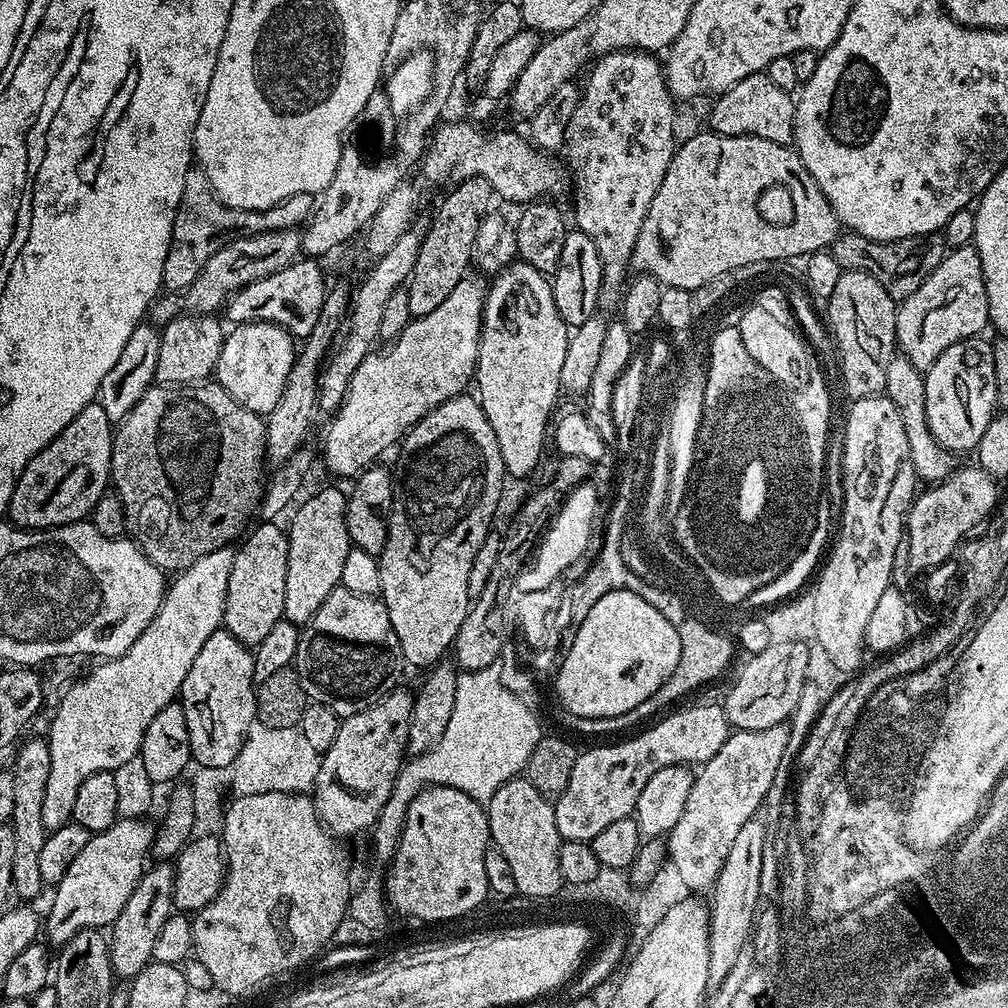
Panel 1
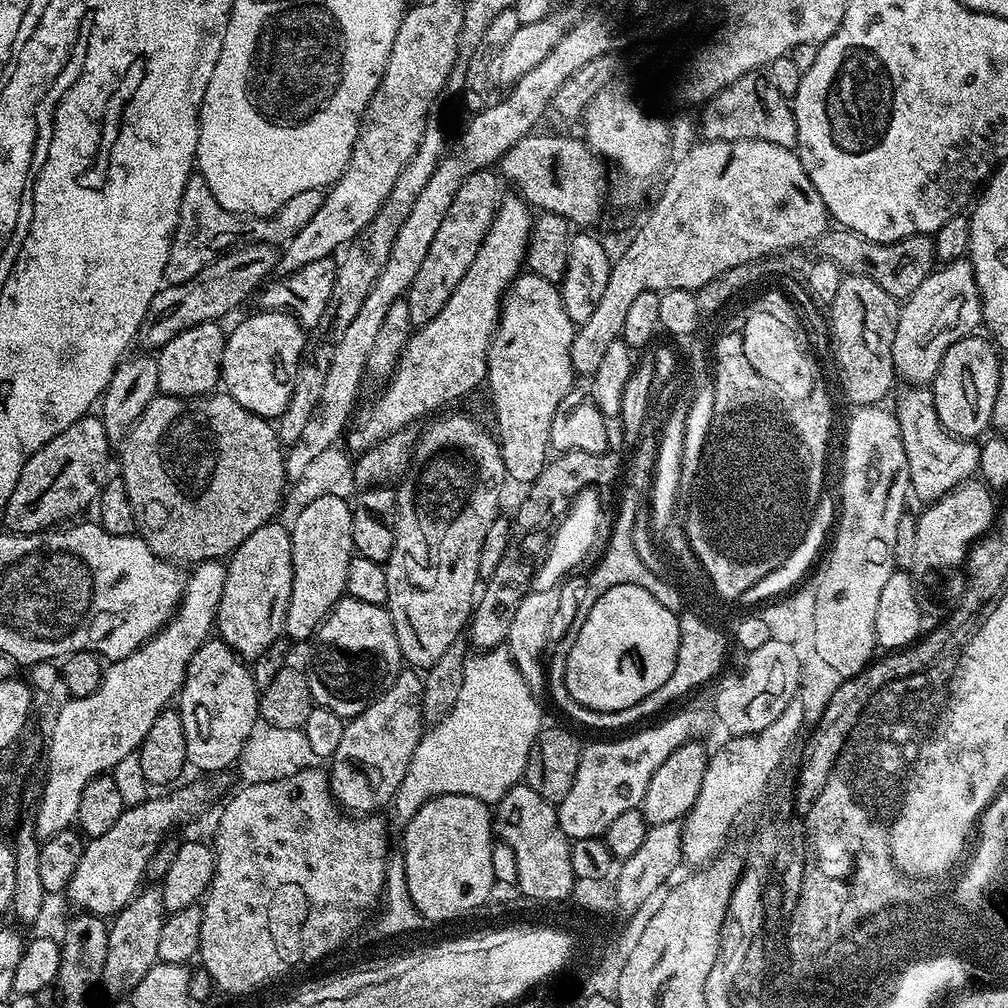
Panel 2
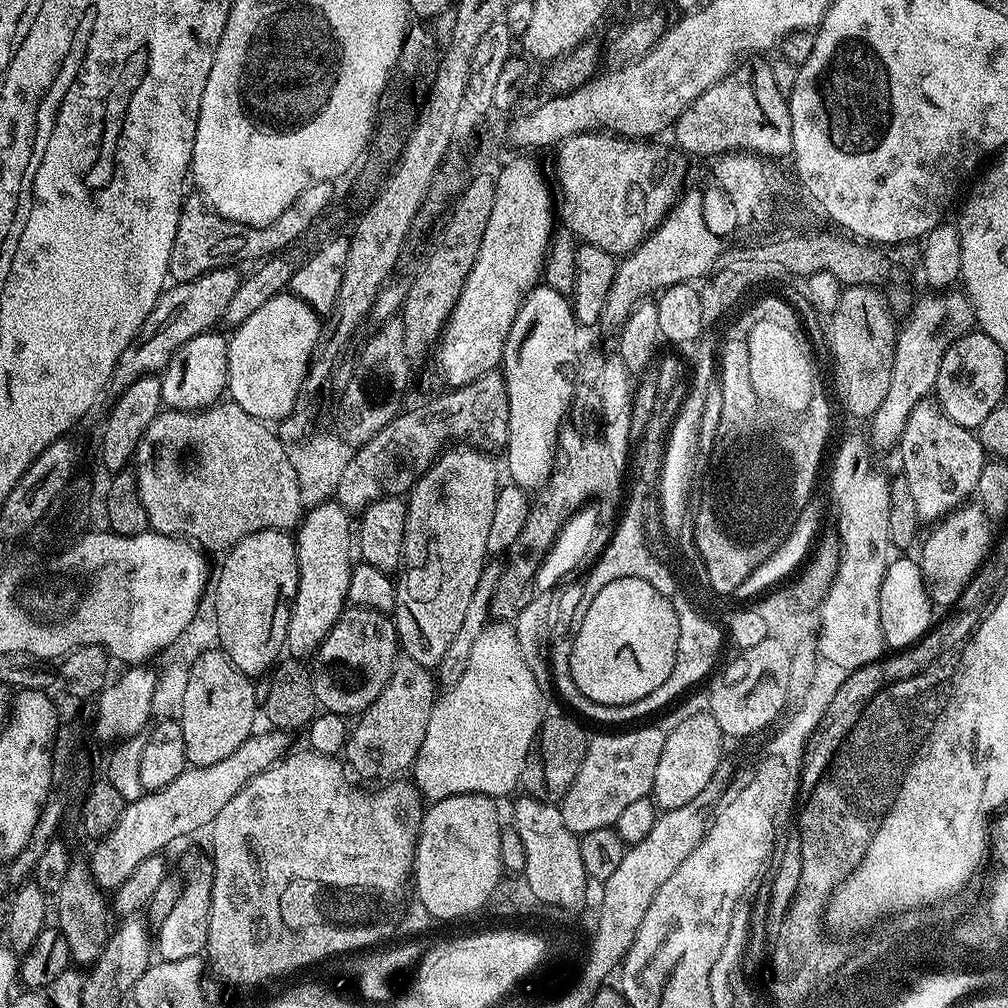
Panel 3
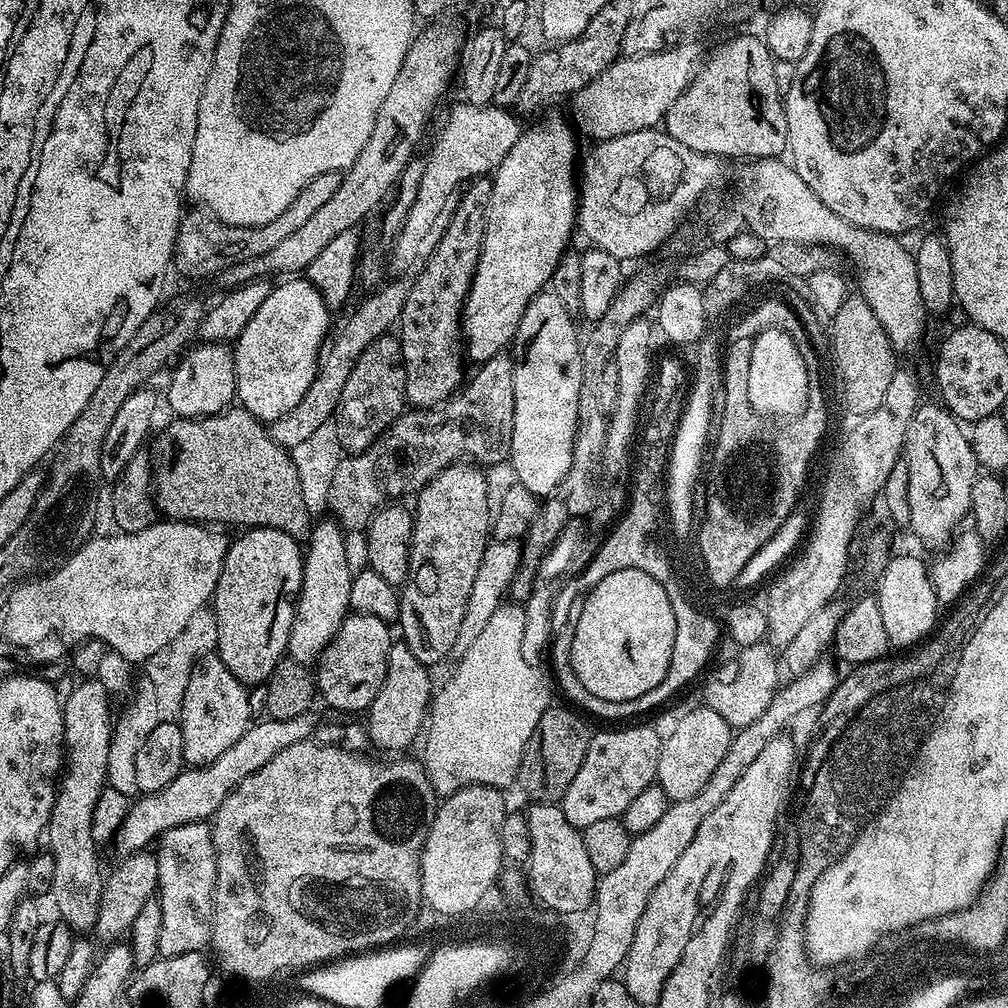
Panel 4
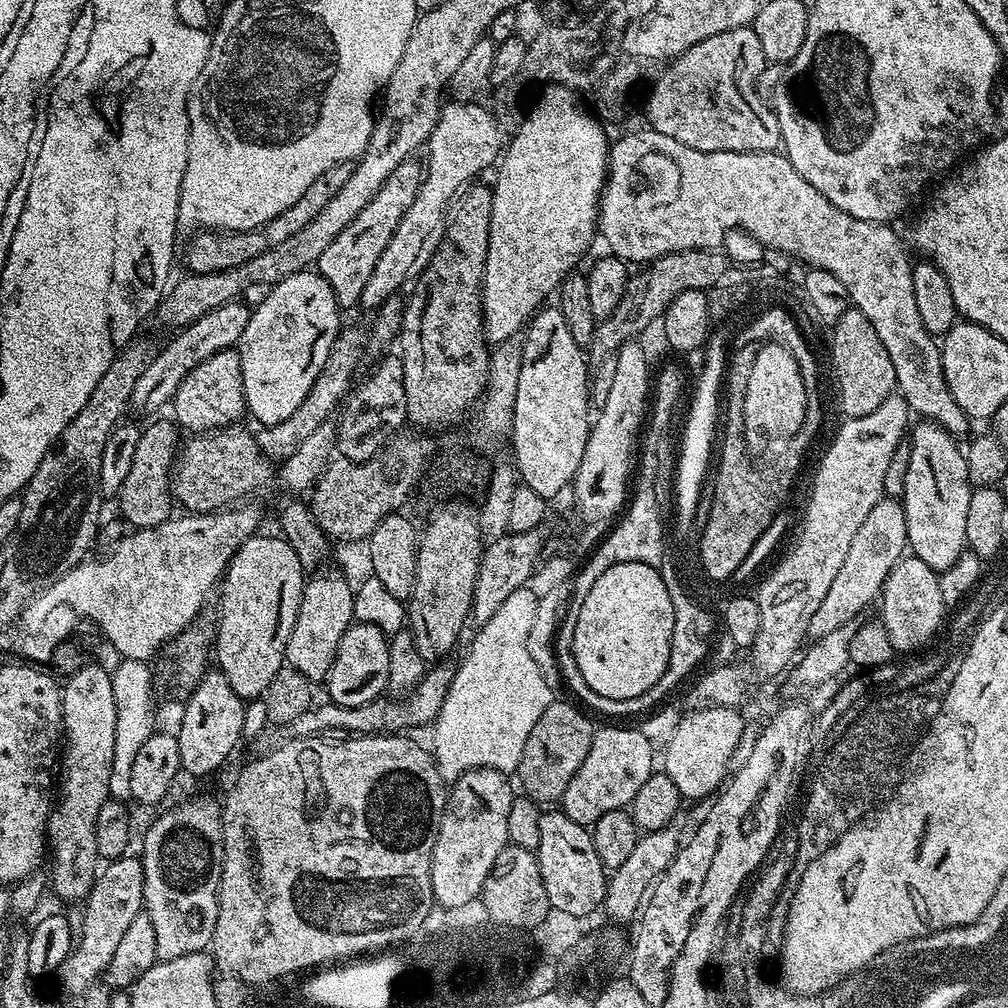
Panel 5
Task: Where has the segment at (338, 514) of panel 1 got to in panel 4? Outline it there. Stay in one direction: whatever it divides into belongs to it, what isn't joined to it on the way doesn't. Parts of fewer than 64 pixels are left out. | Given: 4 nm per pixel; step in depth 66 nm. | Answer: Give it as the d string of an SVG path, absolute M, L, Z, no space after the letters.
M317 519L310 529L304 557L304 577L296 597L296 613L290 626L287 655L299 664L315 665L326 646L338 634L338 626L350 615L350 582L354 568L348 565L348 548L340 541L342 529L335 519Z

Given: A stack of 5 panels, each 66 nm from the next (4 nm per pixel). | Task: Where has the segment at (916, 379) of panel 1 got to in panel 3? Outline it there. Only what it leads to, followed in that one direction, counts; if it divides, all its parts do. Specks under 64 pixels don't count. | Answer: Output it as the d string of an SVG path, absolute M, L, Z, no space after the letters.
M932 398L920 400L910 410L900 435L898 451L904 463L902 474L906 482L910 482L914 510L924 522L940 520L965 503L975 493L979 474L986 461L984 447L975 431L950 422L948 415Z

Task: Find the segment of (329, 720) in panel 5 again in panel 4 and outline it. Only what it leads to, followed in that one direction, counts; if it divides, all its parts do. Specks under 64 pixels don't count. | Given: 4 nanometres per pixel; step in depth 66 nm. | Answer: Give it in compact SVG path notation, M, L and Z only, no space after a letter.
M309 710L298 714L298 718L257 719L246 730L246 734L242 734L242 738L238 738L238 742L234 742L234 746L226 750L226 754L214 758L214 762L185 767L184 771L178 774L178 778L174 778L174 782L170 782L170 786L166 786L161 792L155 792L149 796L141 795L129 807L126 822L122 822L116 835L114 848L120 851L121 857L131 856L133 852L145 851L153 842L159 841L166 830L174 826L199 824L215 816L218 806L226 802L229 794L247 776L254 774L254 770L266 766L266 762L270 762L274 754L282 754L286 746L294 746L303 740L311 740L317 735L322 720L314 713L315 711Z

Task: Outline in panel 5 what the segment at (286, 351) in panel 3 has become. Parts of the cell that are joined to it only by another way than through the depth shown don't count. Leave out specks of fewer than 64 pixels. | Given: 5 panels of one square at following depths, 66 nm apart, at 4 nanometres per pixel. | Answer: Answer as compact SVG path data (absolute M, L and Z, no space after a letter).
M305 270L298 274L290 274L290 278L271 285L265 292L268 293L265 294L264 301L257 308L253 307L251 309L246 322L246 330L240 336L238 351L242 362L242 386L244 387L244 403L247 415L249 417L253 416L258 422L257 425L271 426L282 422L285 418L290 418L290 414L294 414L294 410L298 410L298 406L302 406L302 402L306 402L306 394L310 394L310 386L314 386L322 366L326 366L326 354L330 354L330 346L334 346L334 338L341 330L342 321L340 321L340 315L342 315L342 309L340 303L334 298L334 290L330 290L330 282L326 282L326 278L322 278L319 272L315 270Z

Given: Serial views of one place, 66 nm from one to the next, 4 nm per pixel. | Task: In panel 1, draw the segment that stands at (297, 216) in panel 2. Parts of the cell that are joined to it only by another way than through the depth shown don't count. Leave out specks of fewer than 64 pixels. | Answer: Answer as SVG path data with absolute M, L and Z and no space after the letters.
M193 166L186 174L186 186L182 186L182 202L174 218L170 250L166 254L163 287L172 294L183 292L186 286L190 286L190 282L194 282L194 278L198 278L202 266L206 266L214 253L230 241L274 230L299 229L313 211L314 196L311 192L294 194L266 210L231 208L216 197L210 186L210 178L206 178L203 168Z

